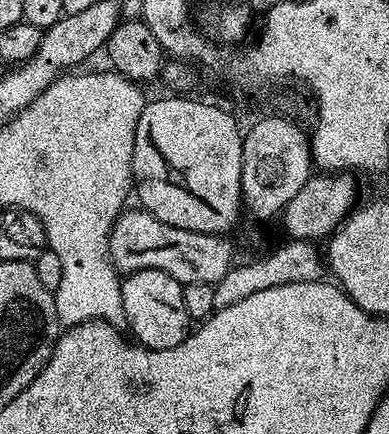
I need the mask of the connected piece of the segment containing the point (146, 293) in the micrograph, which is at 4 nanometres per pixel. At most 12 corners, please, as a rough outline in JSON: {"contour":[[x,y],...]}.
{"contour":[[163,270],[128,273],[119,307],[132,339],[179,346],[191,331],[183,285]]}

